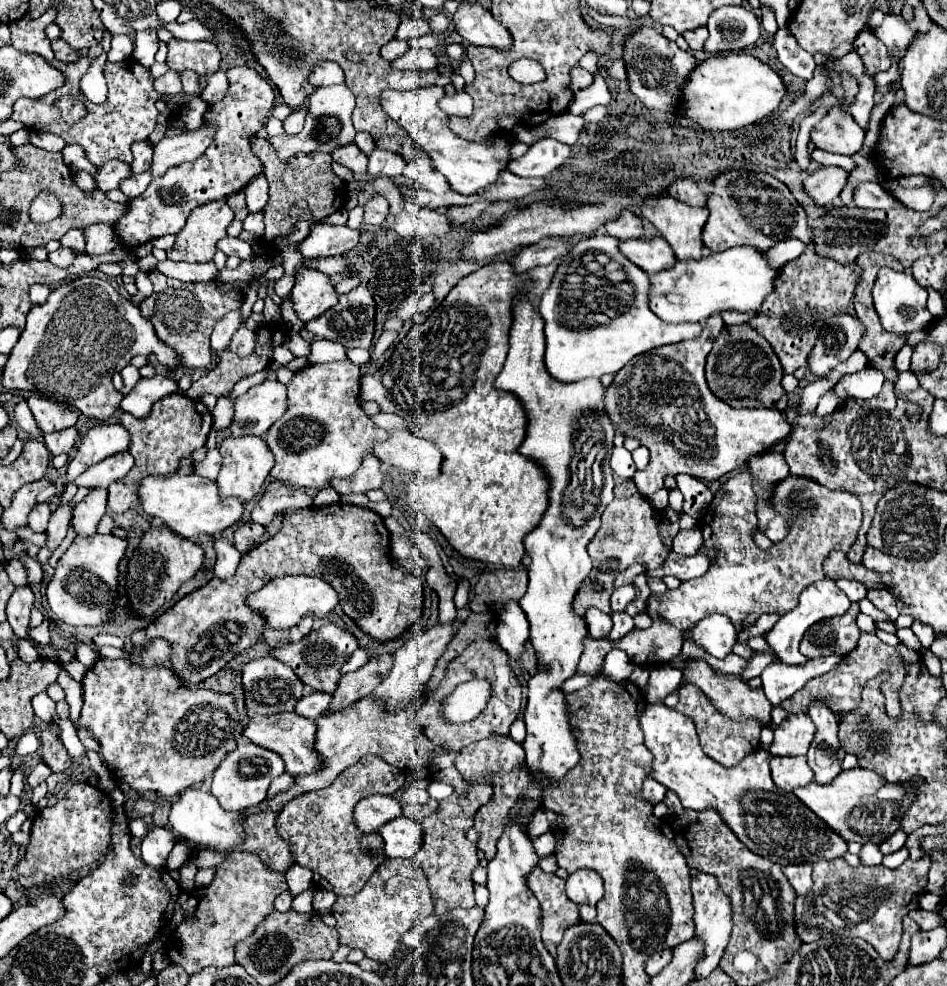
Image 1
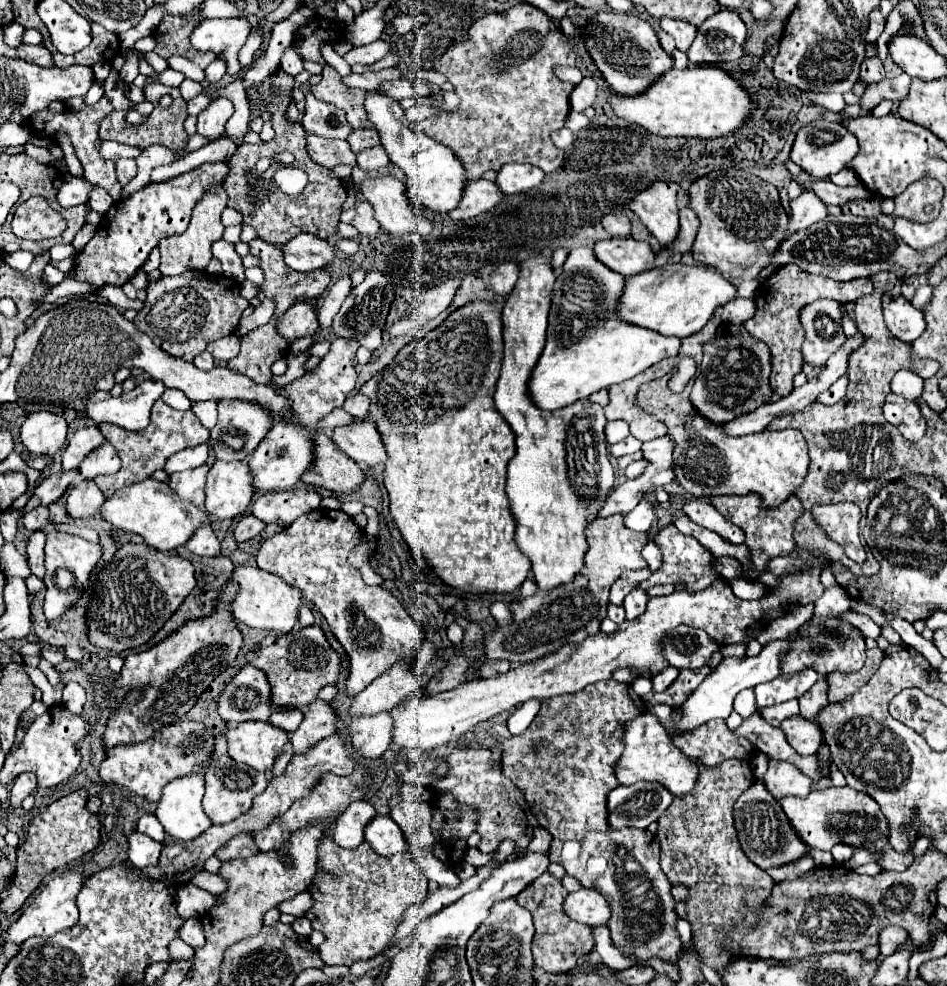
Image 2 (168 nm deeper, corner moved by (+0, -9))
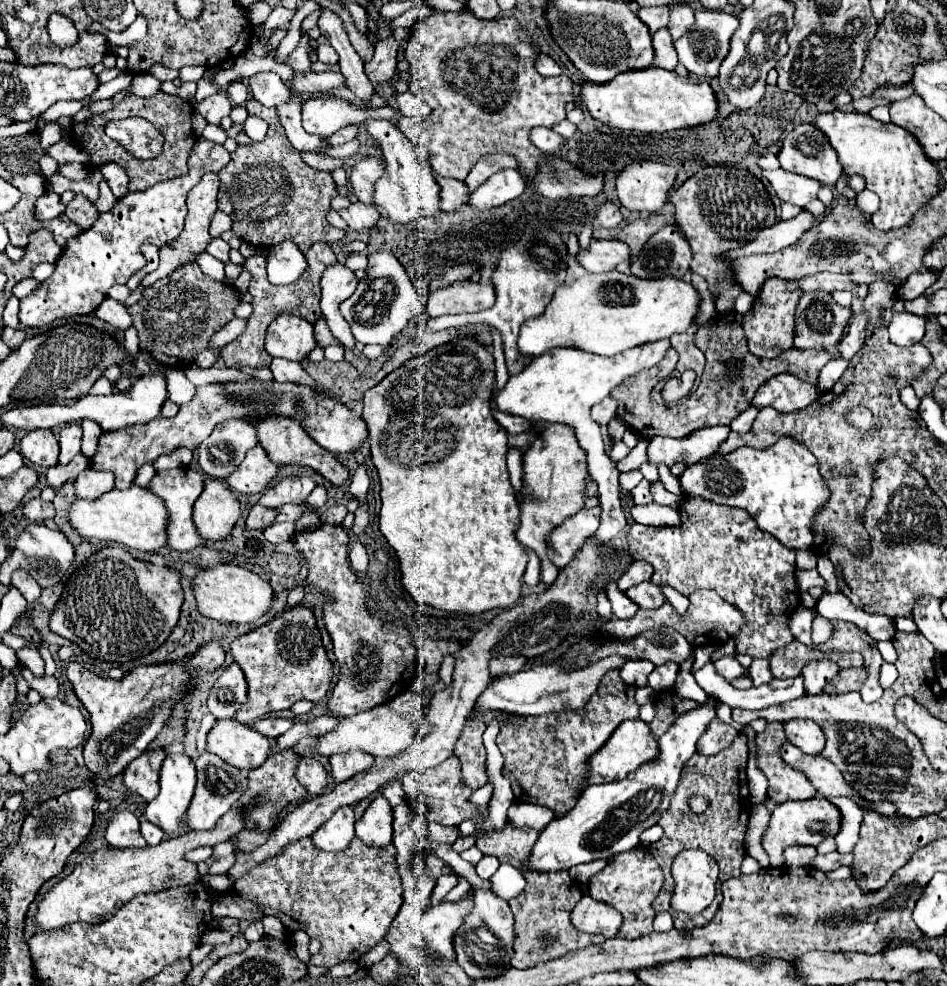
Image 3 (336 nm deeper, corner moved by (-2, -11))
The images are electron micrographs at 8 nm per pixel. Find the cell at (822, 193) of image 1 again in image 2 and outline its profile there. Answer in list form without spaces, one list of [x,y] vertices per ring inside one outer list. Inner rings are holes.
[[[810,189],[802,191],[802,195],[798,199],[794,199],[790,203],[792,207],[792,217],[790,217],[790,225],[788,231],[800,231],[810,227],[812,223],[824,219],[828,215],[828,207],[826,203]]]

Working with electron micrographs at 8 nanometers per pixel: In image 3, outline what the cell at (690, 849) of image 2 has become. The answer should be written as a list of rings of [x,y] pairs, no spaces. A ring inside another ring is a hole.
[[[738,733],[738,737],[730,743],[728,749],[720,751],[718,755],[692,755],[692,759],[688,759],[688,763],[684,763],[682,773],[680,773],[680,781],[676,791],[672,793],[670,799],[670,807],[660,815],[658,825],[664,829],[664,835],[652,843],[648,849],[654,855],[654,859],[658,861],[658,865],[662,867],[662,871],[666,873],[666,881],[664,887],[660,891],[660,895],[654,899],[652,909],[656,913],[666,911],[672,915],[674,919],[674,927],[676,929],[694,929],[694,927],[702,927],[704,923],[708,923],[716,911],[718,911],[718,903],[722,899],[720,895],[720,885],[726,879],[738,877],[740,875],[740,865],[742,859],[746,855],[742,839],[746,833],[746,825],[748,825],[748,811],[750,809],[750,799],[748,799],[748,779],[746,779],[746,761],[748,761],[748,741],[746,735]],[[692,795],[704,795],[710,801],[710,807],[704,815],[692,815],[690,807],[688,807],[688,799]],[[682,849],[700,849],[706,851],[708,855],[712,855],[720,867],[720,879],[718,879],[718,895],[716,899],[710,903],[710,907],[700,913],[700,915],[684,915],[684,913],[676,913],[668,907],[668,899],[672,895],[672,875],[670,875],[670,865],[672,859],[682,851]]]

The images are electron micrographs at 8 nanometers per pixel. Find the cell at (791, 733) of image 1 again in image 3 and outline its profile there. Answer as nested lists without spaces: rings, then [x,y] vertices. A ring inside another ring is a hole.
[[[794,719],[794,721],[784,723],[784,729],[786,729],[788,741],[792,745],[796,745],[802,753],[806,753],[806,755],[818,755],[824,749],[826,737],[824,737],[824,731],[820,729],[818,723]]]

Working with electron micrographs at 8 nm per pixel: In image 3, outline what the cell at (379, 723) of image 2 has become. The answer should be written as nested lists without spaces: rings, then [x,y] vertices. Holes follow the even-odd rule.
[[[354,753],[354,755],[334,755],[330,759],[330,777],[334,783],[342,783],[348,781],[350,777],[354,777],[360,771],[370,769],[370,765],[374,763],[372,755],[364,755],[364,753]]]

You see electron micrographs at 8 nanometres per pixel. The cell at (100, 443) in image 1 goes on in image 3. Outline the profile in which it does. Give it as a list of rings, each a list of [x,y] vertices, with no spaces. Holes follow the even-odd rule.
[[[70,423],[60,429],[58,443],[60,443],[60,463],[70,463],[76,453],[80,453],[80,439],[82,431],[78,423]]]

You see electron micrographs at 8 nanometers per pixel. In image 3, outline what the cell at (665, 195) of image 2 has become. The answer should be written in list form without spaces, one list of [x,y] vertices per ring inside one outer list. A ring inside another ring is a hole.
[[[634,161],[616,175],[620,203],[630,211],[656,213],[668,201],[676,169],[656,161]]]

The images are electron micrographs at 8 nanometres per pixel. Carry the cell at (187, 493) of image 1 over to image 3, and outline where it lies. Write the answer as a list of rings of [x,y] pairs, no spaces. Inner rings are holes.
[[[128,487],[128,489],[112,489],[106,495],[96,499],[76,499],[68,509],[68,521],[74,531],[84,539],[94,541],[112,541],[120,543],[128,549],[136,551],[158,551],[164,547],[164,523],[168,513],[164,511],[164,503],[156,499],[156,495],[144,491],[144,487]]]

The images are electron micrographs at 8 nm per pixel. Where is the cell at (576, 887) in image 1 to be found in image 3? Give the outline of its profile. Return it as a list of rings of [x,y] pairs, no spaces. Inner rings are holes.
[[[584,895],[578,901],[578,905],[570,913],[570,919],[578,931],[600,933],[606,939],[616,937],[616,933],[622,925],[620,913],[614,907],[608,907],[606,903],[600,903],[596,899],[592,899],[590,895]]]

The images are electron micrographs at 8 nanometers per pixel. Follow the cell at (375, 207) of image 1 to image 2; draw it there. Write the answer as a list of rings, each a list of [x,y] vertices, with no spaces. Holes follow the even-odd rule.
[[[358,201],[356,211],[358,211],[358,215],[354,217],[352,225],[360,231],[360,235],[366,235],[366,237],[376,235],[378,229],[380,229],[380,225],[374,219],[374,207],[368,201]]]

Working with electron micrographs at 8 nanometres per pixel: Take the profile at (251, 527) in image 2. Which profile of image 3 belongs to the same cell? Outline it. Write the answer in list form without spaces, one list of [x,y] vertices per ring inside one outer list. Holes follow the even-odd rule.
[[[256,503],[246,517],[246,527],[248,529],[266,529],[268,523],[276,517],[276,513],[278,513],[276,509],[268,509],[268,507],[262,507],[260,503]]]

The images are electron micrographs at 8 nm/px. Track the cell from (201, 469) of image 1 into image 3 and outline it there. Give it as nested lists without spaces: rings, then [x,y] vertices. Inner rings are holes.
[[[190,467],[182,469],[166,469],[166,471],[156,471],[152,481],[146,487],[154,495],[158,495],[168,511],[168,523],[166,523],[166,543],[170,549],[176,551],[190,551],[200,545],[200,537],[196,535],[192,527],[192,505],[200,497],[204,489],[204,475],[200,471],[194,471]]]

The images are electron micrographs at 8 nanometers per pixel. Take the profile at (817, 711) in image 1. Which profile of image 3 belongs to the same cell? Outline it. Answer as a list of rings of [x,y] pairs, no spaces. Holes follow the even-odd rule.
[[[810,661],[804,665],[802,677],[804,677],[804,687],[808,695],[822,693],[824,685],[830,683],[830,679],[838,673],[838,665],[832,661]]]

